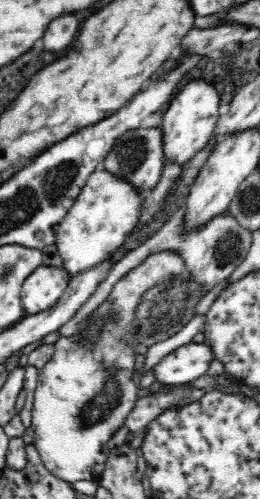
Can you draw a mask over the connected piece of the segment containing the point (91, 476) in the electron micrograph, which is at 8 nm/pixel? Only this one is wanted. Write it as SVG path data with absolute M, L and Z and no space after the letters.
M167 249L153 253L121 277L107 300L94 310L94 316L112 312L112 316L116 319L106 326L106 331L102 332L98 343L95 343L92 349L79 347L75 343L75 335L59 337L54 342L54 354L39 370L31 411L31 430L36 439L34 447L38 450L45 468L53 476L68 483L77 480L97 482L100 479L110 451L105 446L124 425L137 400L138 385L131 379L137 353L135 349L131 349L131 346L133 344L149 346L180 332L193 318L193 310L201 294L200 286L192 280L187 265L177 250Z

